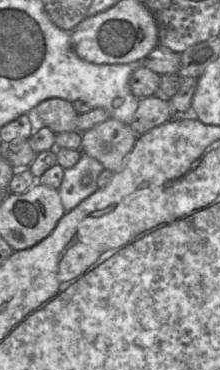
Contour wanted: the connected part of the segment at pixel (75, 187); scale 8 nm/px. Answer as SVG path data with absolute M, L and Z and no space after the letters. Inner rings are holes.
M82 151L78 163L64 169L63 181L58 191L66 212L72 211L98 190L97 178L104 169L99 161Z

